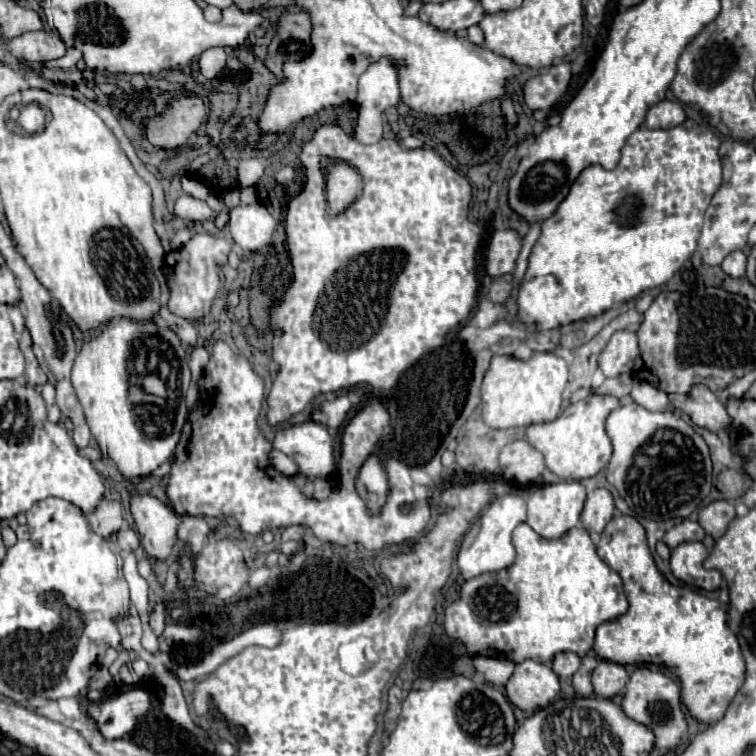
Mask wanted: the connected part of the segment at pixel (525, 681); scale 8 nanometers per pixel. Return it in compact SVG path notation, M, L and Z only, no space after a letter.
M524 660L522 664L518 664L506 684L510 702L528 714L552 704L558 692L560 680L554 670L534 660Z

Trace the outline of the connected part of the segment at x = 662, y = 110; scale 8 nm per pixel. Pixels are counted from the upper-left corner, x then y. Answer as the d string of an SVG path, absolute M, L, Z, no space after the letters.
M664 100L648 110L646 126L648 128L672 128L672 126L682 124L684 118L686 118L686 114L678 102Z

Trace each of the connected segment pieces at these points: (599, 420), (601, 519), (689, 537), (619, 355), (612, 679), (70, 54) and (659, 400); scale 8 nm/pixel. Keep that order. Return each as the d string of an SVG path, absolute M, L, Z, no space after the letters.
M588 396L586 400L580 400L580 402L574 402L570 404L556 420L552 422L544 422L544 424L532 424L528 426L526 430L526 440L544 454L544 462L546 466L560 478L560 480L582 480L582 478L592 478L596 476L610 460L612 456L612 444L610 444L610 438L606 434L606 418L608 414L620 406L620 398L614 398L614 396Z
M598 488L588 494L580 522L588 532L600 534L614 514L614 500L606 488Z
M682 520L678 526L670 528L666 534L664 534L664 542L670 546L670 548L676 548L678 544L684 544L684 542L696 542L696 540L702 540L706 536L704 528L694 522L694 520Z
M618 330L608 346L604 348L598 364L604 372L604 376L608 378L614 378L618 374L624 374L624 372L632 372L632 366L634 366L634 360L638 358L638 338L636 338L636 332L630 332L630 330Z
M602 660L596 670L592 672L592 684L594 694L602 698L614 698L616 694L624 692L624 686L628 682L628 672L624 666Z
M70 48L70 50L68 50L64 56L62 56L62 58L58 58L58 60L56 60L56 66L60 66L60 68L68 70L68 68L76 66L80 58L82 58L80 50L76 50L76 48Z
M634 380L634 386L632 386L632 392L630 392L632 400L636 400L640 406L648 408L648 410L654 410L654 412L666 412L666 410L672 410L674 404L672 400L662 392L662 390L656 390L652 384L644 382L644 380Z

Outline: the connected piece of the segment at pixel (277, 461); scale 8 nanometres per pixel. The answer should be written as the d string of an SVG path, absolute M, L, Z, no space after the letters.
M276 448L268 452L268 458L272 458L272 466L276 466L276 470L280 470L284 476L292 476L298 472L298 466L288 456L280 454Z

